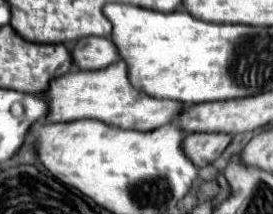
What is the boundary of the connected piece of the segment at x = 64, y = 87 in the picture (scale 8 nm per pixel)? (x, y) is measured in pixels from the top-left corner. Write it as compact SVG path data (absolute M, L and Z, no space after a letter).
M117 61L101 71L73 71L65 77L59 77L49 85L47 91L49 115L51 121L77 121L77 119L101 119L109 125L119 125L123 129L153 131L161 125L171 125L175 117L185 109L181 101L155 99L147 93L135 89L129 81L129 69L125 61Z

